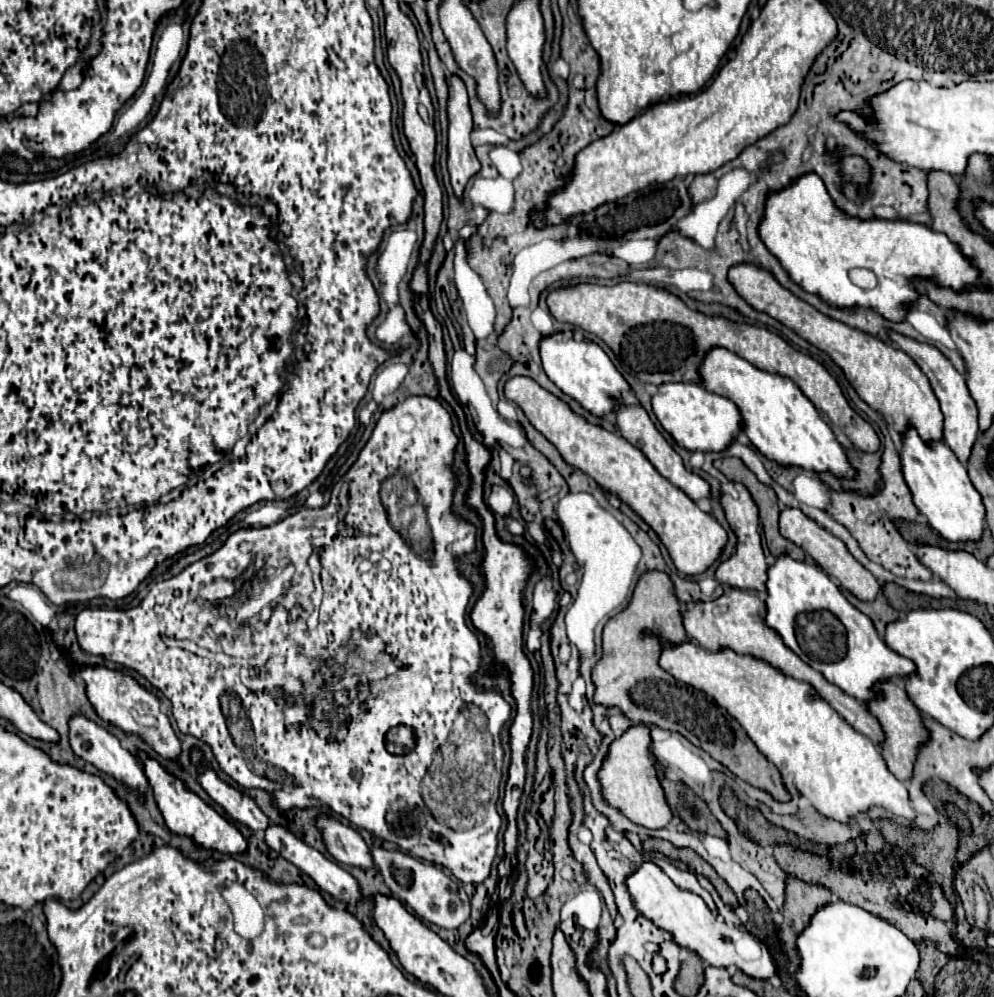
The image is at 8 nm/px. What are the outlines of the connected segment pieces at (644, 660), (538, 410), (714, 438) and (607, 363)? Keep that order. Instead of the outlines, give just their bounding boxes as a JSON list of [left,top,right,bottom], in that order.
[[592,571,792,801],[504,377,728,573],[652,383,742,451],[540,333,630,417]]

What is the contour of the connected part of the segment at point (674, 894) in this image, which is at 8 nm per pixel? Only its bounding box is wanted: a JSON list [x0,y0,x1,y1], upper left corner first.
[626,861,776,981]

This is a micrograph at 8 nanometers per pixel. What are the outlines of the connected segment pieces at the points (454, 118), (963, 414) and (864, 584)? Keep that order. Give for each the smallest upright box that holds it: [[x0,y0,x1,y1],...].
[[448,77,480,201],[890,333,978,465],[780,507,880,601]]

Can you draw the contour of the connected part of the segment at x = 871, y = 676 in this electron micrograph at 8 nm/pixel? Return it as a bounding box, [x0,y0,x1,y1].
[766,555,916,703]

